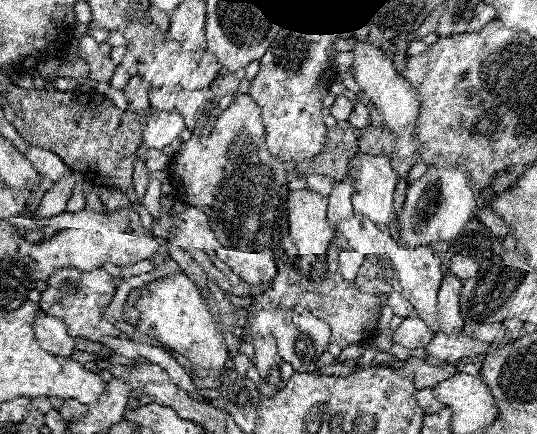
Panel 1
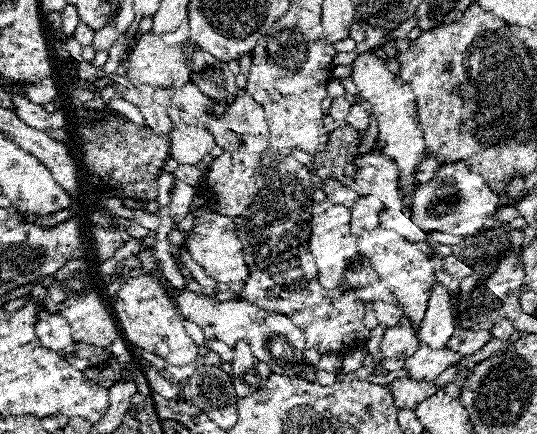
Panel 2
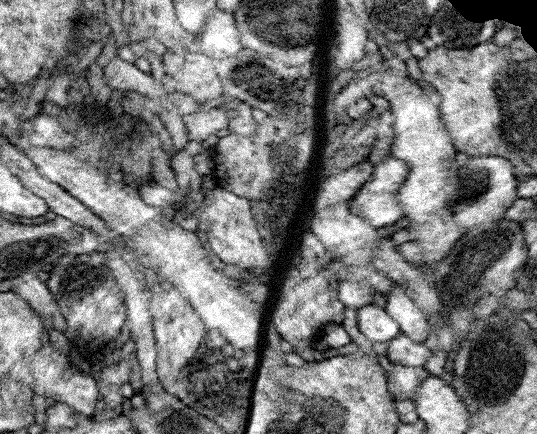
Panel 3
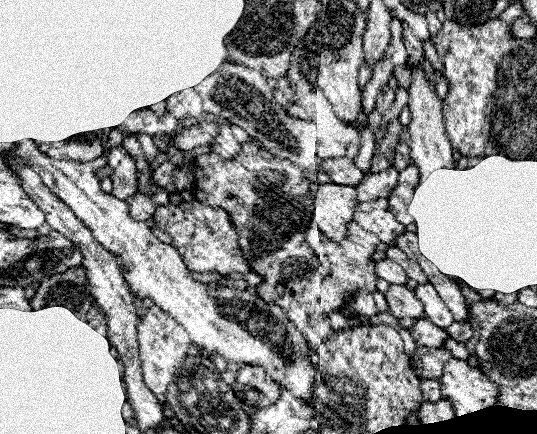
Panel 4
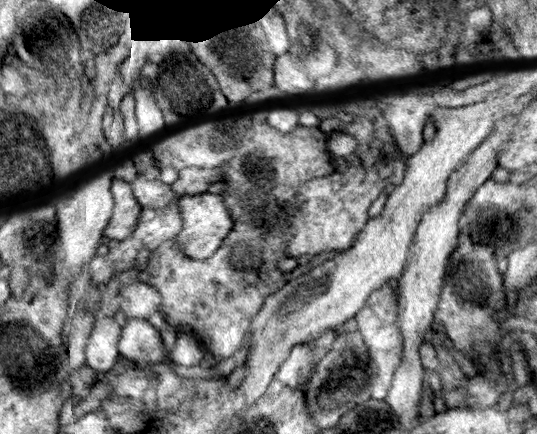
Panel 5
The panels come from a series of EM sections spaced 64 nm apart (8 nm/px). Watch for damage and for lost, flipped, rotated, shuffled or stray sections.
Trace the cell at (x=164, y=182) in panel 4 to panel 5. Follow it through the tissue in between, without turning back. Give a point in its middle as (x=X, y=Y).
(x=362, y=130)

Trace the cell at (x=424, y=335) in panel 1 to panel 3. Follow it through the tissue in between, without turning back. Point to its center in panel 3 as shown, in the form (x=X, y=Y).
(x=375, y=324)

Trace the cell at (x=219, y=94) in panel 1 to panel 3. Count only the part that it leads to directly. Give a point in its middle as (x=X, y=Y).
(x=252, y=79)

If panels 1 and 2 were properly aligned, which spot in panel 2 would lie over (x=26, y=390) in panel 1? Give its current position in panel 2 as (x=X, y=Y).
(x=32, y=411)

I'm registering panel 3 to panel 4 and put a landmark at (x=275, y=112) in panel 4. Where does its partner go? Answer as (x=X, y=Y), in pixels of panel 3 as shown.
(x=296, y=93)

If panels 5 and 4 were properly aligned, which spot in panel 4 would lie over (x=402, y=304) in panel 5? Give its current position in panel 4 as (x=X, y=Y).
(x=138, y=323)

